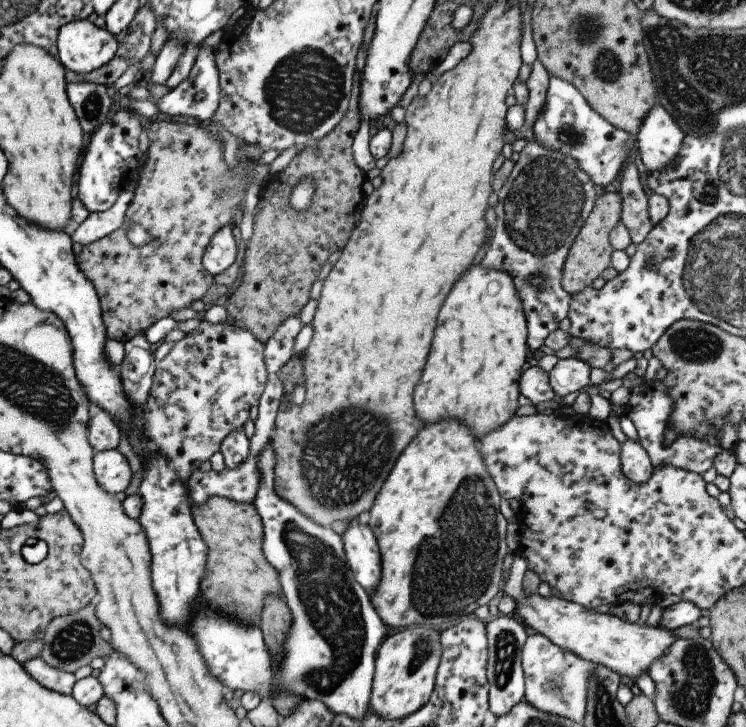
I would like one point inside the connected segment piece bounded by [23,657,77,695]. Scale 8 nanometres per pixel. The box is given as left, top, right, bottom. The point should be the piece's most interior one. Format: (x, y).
(54, 679)

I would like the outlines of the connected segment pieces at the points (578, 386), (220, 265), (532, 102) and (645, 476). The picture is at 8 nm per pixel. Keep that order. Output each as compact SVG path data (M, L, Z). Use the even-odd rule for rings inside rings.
M574 357L560 359L548 373L550 386L555 390L558 399L570 392L584 391L586 384L590 384L591 368Z
M233 226L222 227L205 248L202 262L204 268L212 275L224 272L238 258L238 236Z
M536 59L531 66L532 70L530 76L525 82L529 90L529 95L524 105L525 121L520 130L523 133L528 127L532 127L534 121L539 118L542 107L546 102L547 90L549 87L550 74L547 68L544 68L544 65L538 59Z
M626 440L621 444L620 460L622 472L635 485L643 485L653 475L654 467L648 453L637 440Z

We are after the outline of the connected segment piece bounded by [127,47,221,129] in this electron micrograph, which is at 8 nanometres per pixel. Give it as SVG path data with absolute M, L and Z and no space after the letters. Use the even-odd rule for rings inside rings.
M202 47L198 50L198 56L188 76L175 89L170 89L169 93L160 99L150 100L149 86L145 88L135 87L127 96L132 101L144 100L154 103L159 108L159 112L170 114L170 116L192 116L192 118L198 120L199 124L211 129L211 118L218 108L220 91L219 74L215 63L215 50L212 47Z

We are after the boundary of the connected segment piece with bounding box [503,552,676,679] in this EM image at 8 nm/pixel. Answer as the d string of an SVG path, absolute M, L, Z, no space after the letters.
M518 552L515 554L510 574L504 584L504 595L514 599L515 616L530 631L543 634L555 645L576 653L596 665L604 665L620 676L626 675L635 679L642 673L647 673L652 661L659 659L659 656L662 656L676 640L674 631L662 629L660 626L631 624L615 615L602 614L552 594L548 597L542 597L537 592L525 595L523 578L528 570L527 562Z

